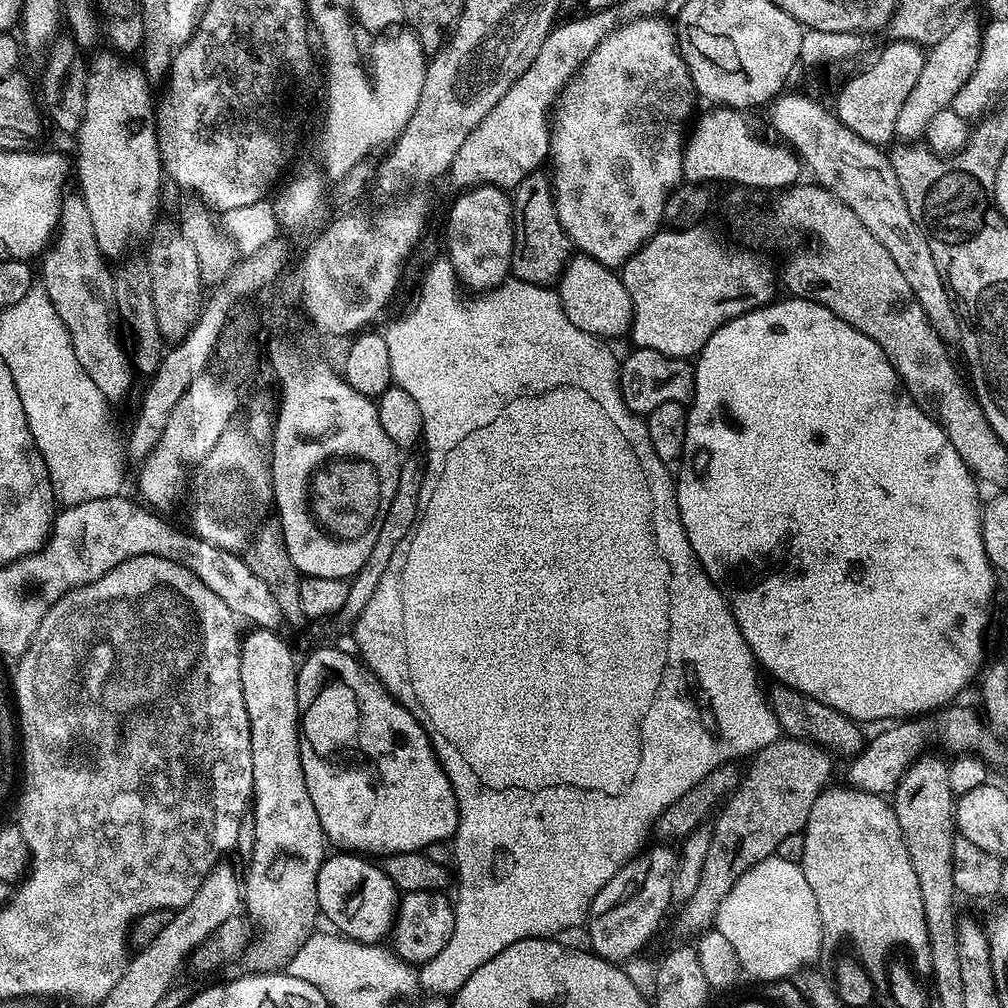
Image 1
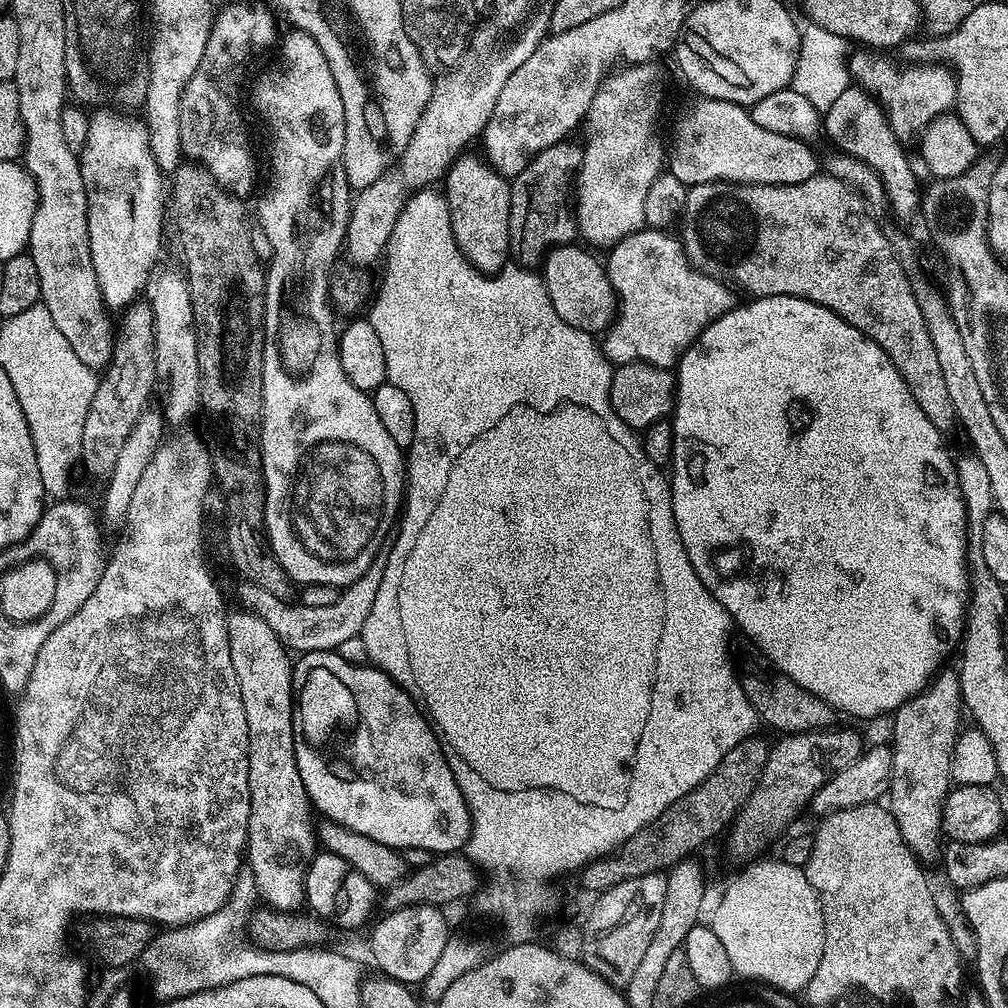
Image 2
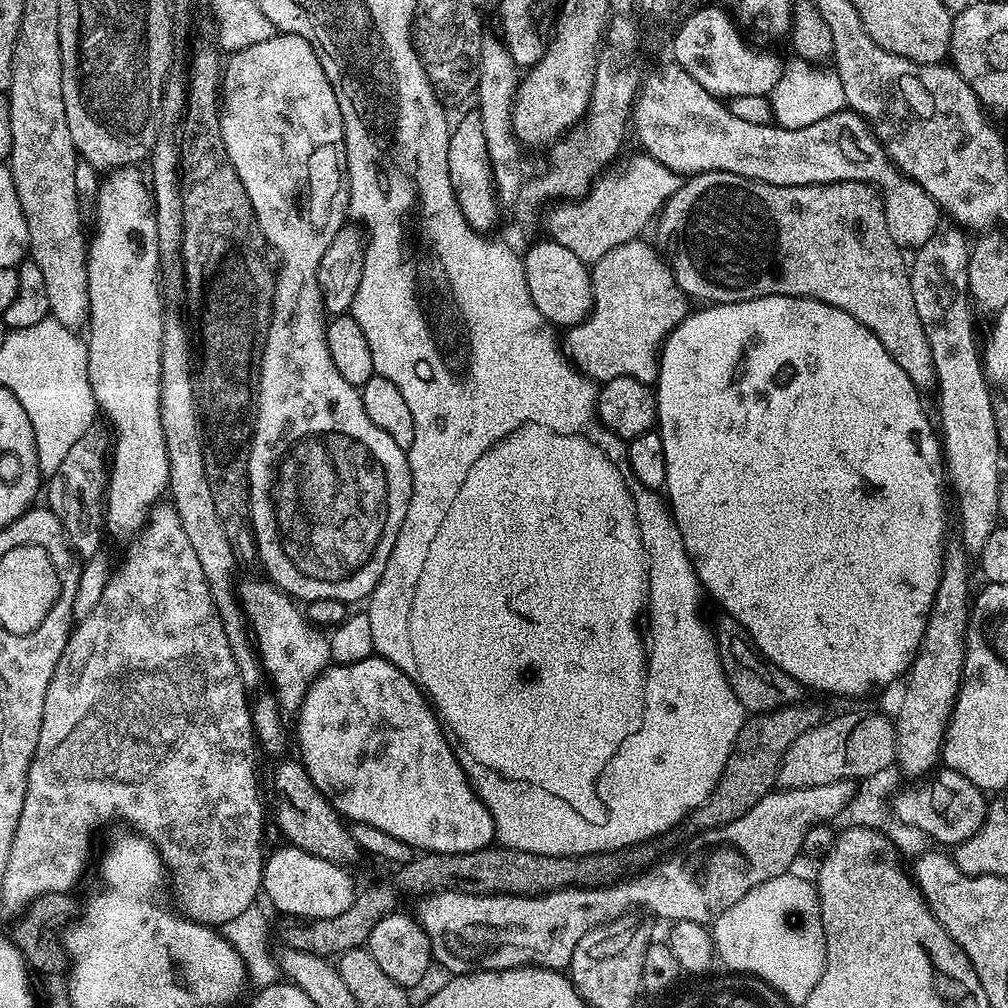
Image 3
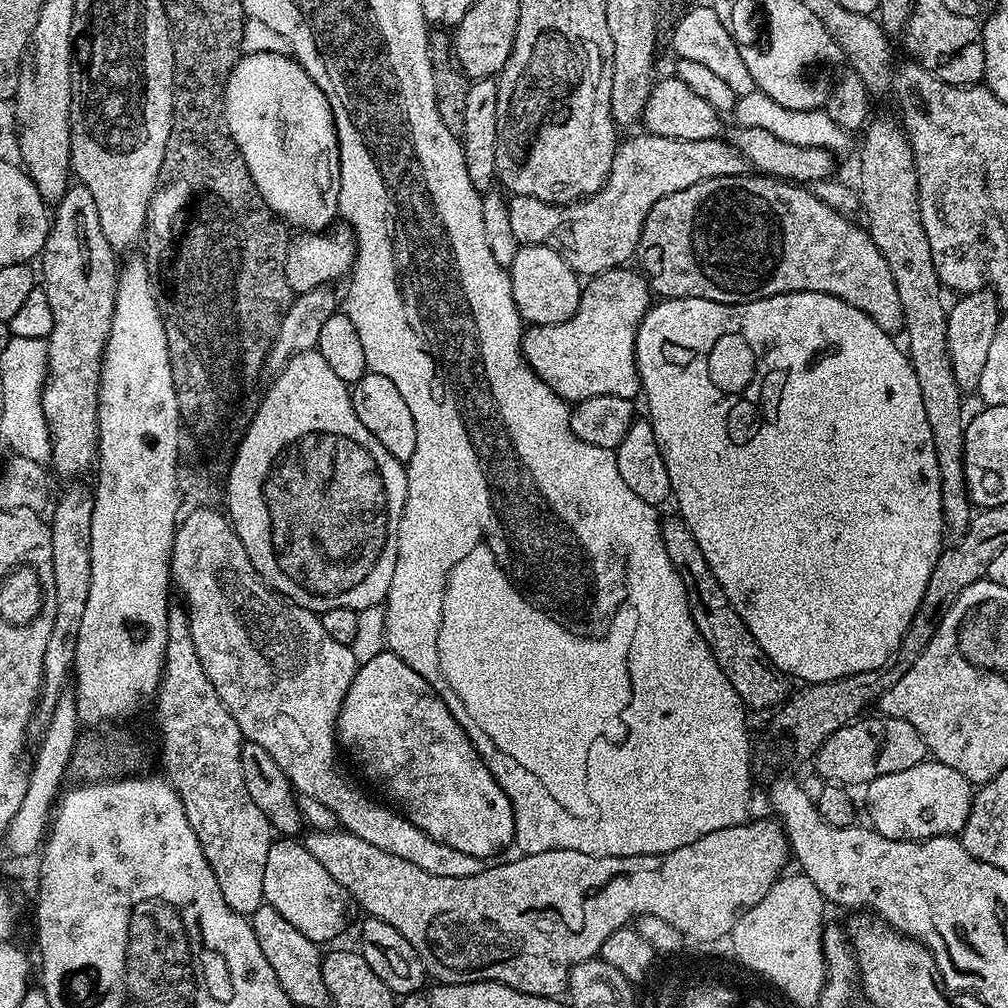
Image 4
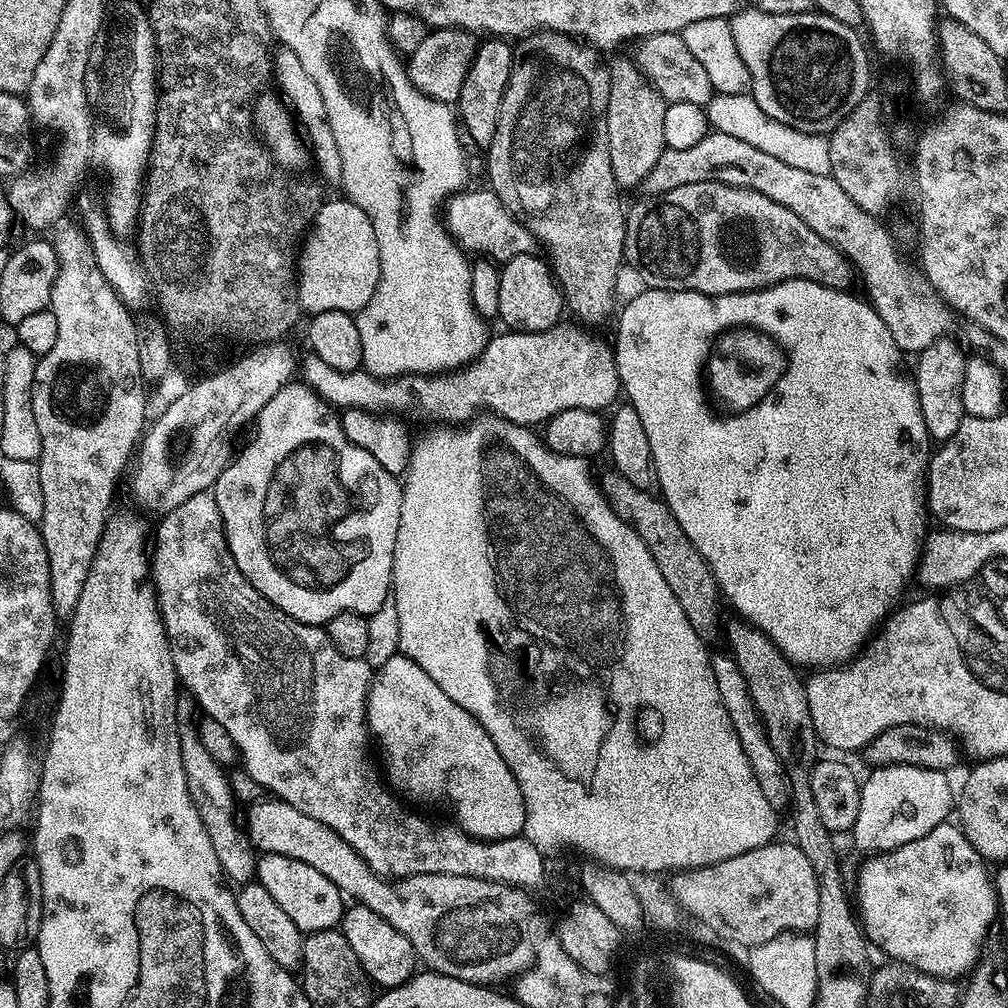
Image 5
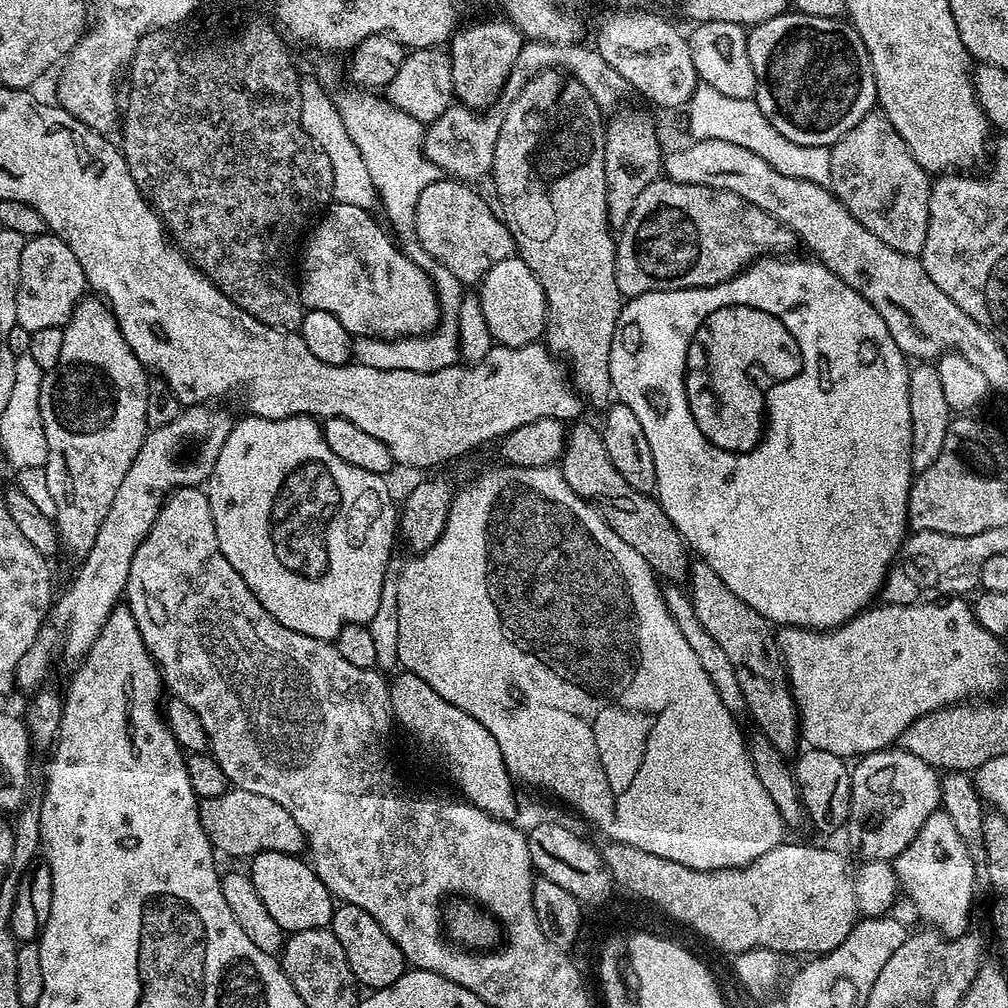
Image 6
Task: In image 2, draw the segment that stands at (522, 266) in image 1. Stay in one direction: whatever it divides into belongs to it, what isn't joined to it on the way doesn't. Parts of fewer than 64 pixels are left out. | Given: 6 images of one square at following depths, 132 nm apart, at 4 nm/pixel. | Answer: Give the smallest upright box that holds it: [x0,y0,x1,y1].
[508,139,584,266]

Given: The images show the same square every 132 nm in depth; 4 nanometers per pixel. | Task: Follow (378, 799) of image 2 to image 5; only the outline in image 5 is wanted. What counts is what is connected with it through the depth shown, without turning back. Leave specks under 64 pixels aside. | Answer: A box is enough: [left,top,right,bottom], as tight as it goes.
[366,654,526,840]

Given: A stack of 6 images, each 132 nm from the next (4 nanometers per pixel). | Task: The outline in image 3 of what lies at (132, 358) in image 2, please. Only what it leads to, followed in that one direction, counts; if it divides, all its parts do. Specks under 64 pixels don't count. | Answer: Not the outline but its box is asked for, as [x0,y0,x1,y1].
[46,432,109,560]

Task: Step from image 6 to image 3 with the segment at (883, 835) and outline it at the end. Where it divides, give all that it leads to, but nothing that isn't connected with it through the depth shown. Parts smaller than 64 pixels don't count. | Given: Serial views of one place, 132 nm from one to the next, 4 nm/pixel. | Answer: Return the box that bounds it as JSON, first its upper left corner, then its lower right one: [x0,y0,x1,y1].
[890,767,989,846]

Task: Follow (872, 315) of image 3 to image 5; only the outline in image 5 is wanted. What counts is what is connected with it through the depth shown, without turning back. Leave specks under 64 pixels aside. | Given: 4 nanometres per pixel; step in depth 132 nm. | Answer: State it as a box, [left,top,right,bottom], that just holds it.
[624,180,854,296]

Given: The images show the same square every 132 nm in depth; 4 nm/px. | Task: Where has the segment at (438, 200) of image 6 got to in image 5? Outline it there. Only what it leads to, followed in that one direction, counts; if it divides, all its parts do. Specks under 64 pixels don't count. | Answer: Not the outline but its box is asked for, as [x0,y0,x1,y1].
[446,190,538,262]

